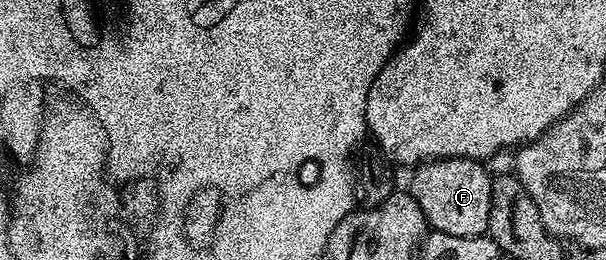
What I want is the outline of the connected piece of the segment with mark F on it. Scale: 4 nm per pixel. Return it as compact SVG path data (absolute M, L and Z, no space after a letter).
M439 158L435 162L422 162L412 171L413 199L423 208L426 221L438 234L450 234L460 238L479 238L489 229L491 200L493 199L493 178L475 158Z

